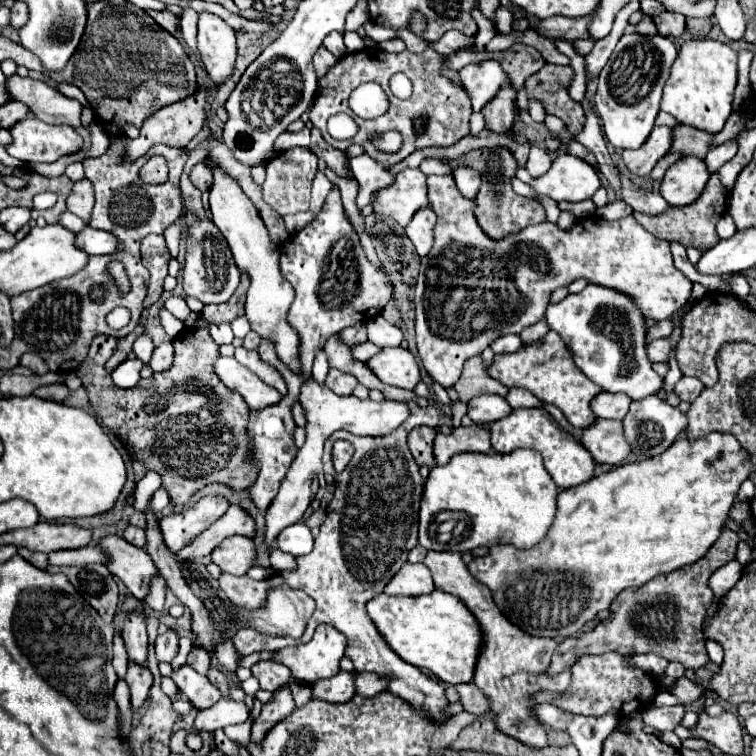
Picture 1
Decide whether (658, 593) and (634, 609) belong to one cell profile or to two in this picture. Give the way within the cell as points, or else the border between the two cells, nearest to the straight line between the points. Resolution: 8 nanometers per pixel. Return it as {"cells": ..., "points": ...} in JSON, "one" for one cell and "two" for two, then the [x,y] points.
{"cells":"one","points":[[647,603]]}

